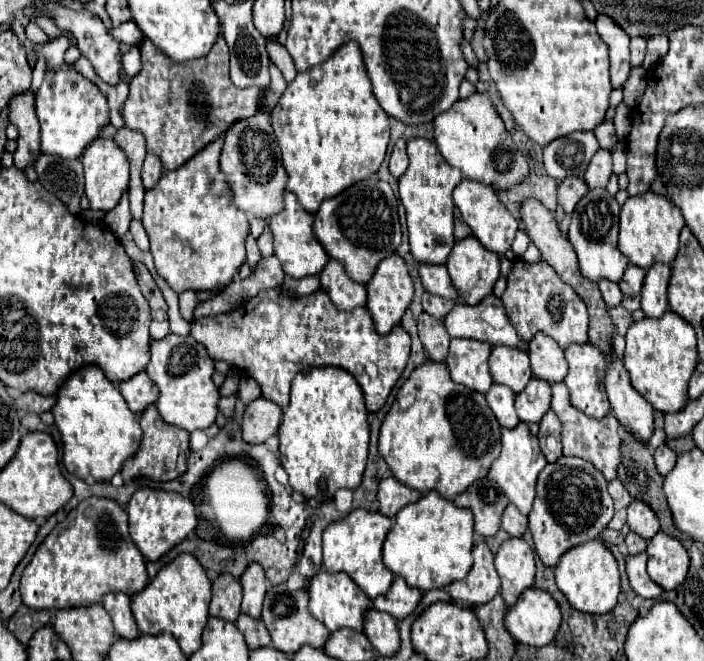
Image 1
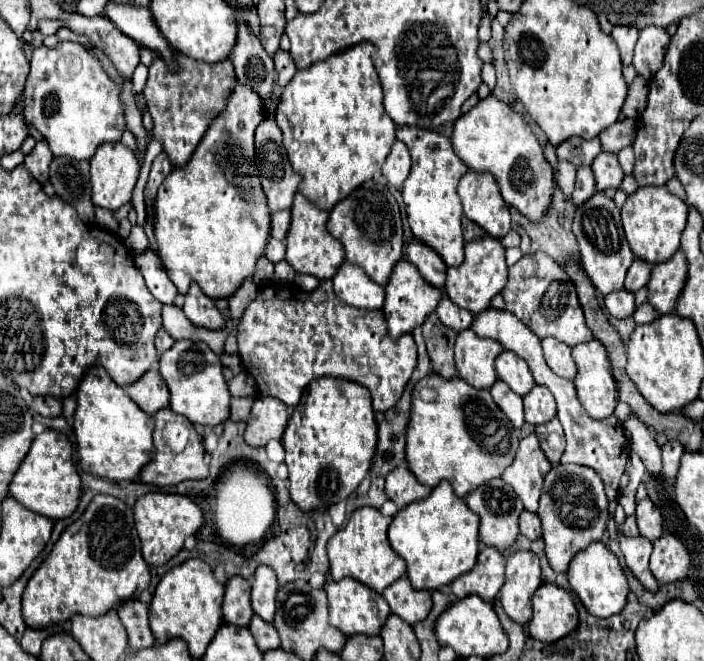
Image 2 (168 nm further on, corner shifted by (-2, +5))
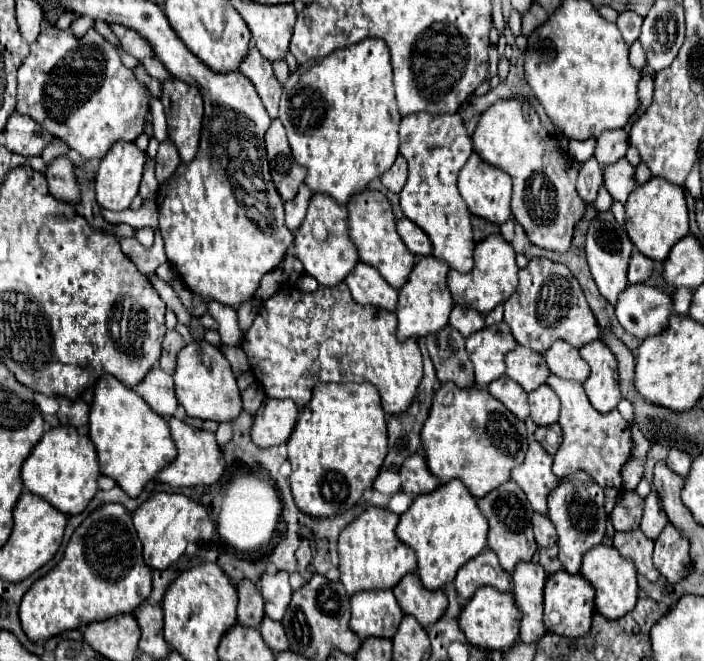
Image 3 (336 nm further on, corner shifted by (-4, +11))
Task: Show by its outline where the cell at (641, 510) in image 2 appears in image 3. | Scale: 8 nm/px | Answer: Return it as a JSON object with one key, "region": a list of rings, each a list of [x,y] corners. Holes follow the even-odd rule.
{"region":[[[652,491],[648,497],[646,497],[646,505],[644,505],[644,515],[642,515],[642,523],[640,523],[640,529],[642,533],[648,537],[648,539],[656,539],[662,529],[666,527],[668,519],[666,519],[666,513],[662,509],[662,501],[660,501],[660,495],[656,491]]]}

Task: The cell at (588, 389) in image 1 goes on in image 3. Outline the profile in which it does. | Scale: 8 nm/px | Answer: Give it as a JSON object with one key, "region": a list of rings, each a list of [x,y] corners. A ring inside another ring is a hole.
{"region":[[[600,339],[580,349],[580,355],[590,365],[590,377],[584,381],[584,389],[592,407],[600,413],[612,411],[622,399],[616,357]]]}

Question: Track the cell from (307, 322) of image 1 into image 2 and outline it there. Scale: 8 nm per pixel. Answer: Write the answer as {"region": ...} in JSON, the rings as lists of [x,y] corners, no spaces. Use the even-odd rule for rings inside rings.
{"region":[[[322,279],[314,291],[298,291],[294,285],[270,285],[264,287],[258,297],[248,305],[248,313],[238,321],[236,331],[238,351],[244,369],[258,379],[260,395],[278,397],[288,407],[296,407],[300,403],[302,391],[316,377],[344,377],[356,383],[362,383],[372,393],[374,411],[388,411],[400,399],[414,367],[416,367],[416,343],[410,333],[404,333],[402,339],[390,341],[386,331],[386,321],[382,319],[382,311],[362,311],[358,307],[350,307],[342,303],[332,289],[330,279]]]}

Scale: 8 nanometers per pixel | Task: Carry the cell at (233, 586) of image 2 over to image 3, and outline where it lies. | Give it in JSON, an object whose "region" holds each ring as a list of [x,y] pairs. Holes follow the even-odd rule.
{"region":[[[244,579],[238,585],[238,597],[240,597],[240,601],[238,601],[238,623],[244,627],[258,629],[264,615],[266,615],[260,589],[252,581]]]}

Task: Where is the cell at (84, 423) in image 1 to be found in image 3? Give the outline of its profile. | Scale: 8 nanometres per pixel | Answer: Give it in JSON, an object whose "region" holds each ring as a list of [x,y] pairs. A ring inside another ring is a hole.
{"region":[[[102,377],[100,383],[96,385],[94,401],[92,401],[92,409],[90,409],[90,439],[96,447],[102,475],[112,477],[124,489],[124,493],[132,499],[136,499],[142,493],[146,483],[150,479],[154,479],[160,473],[160,469],[168,467],[176,459],[176,445],[170,435],[168,421],[164,417],[160,417],[158,413],[154,413],[152,407],[134,389],[120,385],[120,381],[116,381],[116,377]]]}

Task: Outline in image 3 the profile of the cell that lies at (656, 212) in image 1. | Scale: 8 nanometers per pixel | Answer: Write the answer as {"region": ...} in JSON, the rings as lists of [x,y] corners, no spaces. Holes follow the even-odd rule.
{"region":[[[652,177],[644,185],[636,185],[626,201],[626,231],[634,247],[654,261],[664,261],[674,243],[688,235],[688,207],[682,187]]]}

